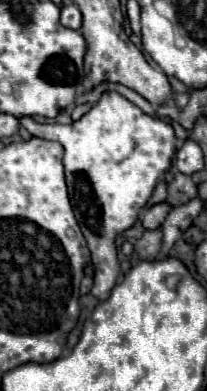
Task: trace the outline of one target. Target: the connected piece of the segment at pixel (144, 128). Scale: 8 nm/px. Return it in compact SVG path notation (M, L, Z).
M106 92L90 112L70 126L40 124L32 116L20 116L18 120L32 136L64 144L64 172L70 202L92 252L92 294L98 300L106 300L120 274L116 236L136 224L158 178L170 168L178 142L176 134L170 124L146 116L116 92Z

